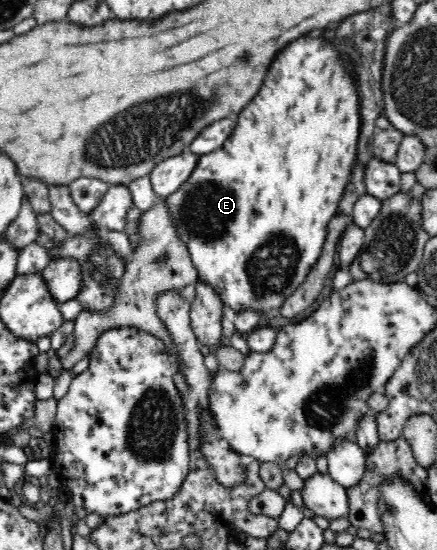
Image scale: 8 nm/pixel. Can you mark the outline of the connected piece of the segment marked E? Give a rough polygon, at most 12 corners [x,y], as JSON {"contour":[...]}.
{"contour":[[275,55],[167,197],[199,278],[265,316],[350,181],[355,63]]}

